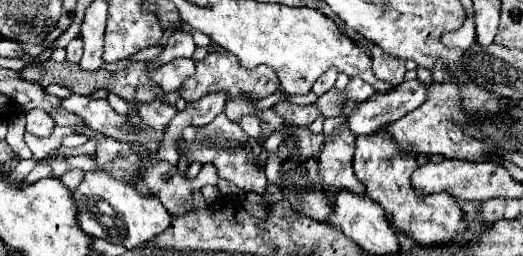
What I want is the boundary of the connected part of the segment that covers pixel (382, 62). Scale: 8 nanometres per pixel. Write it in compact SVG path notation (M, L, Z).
M364 41L366 49L370 51L370 57L372 57L372 71L378 79L382 81L388 81L392 87L400 85L402 79L404 79L404 73L406 73L406 67L402 61L386 55L378 45L372 45L368 41Z

